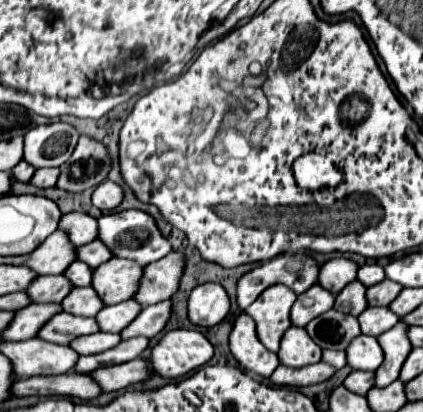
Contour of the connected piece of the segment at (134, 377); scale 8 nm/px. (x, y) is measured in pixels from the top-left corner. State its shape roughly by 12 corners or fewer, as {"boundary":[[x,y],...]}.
{"boundary":[[150,359],[92,373],[104,391],[120,391],[152,375]]}

